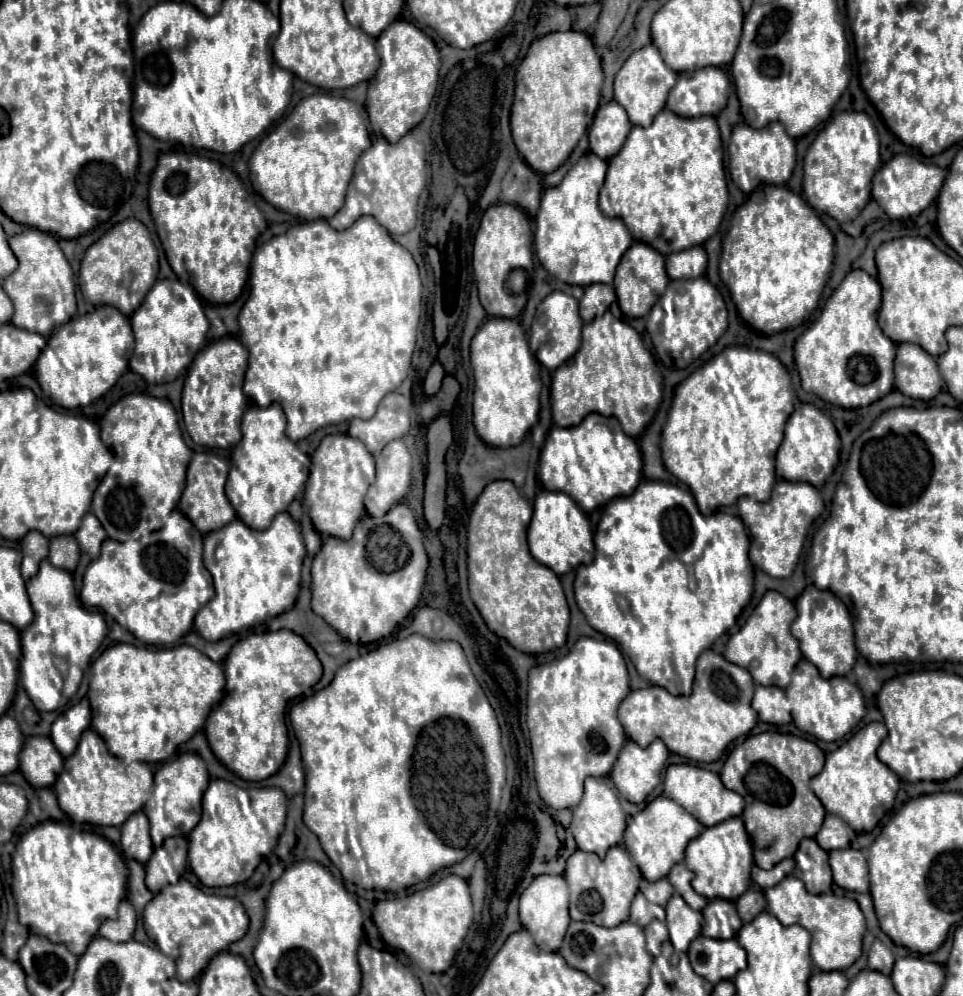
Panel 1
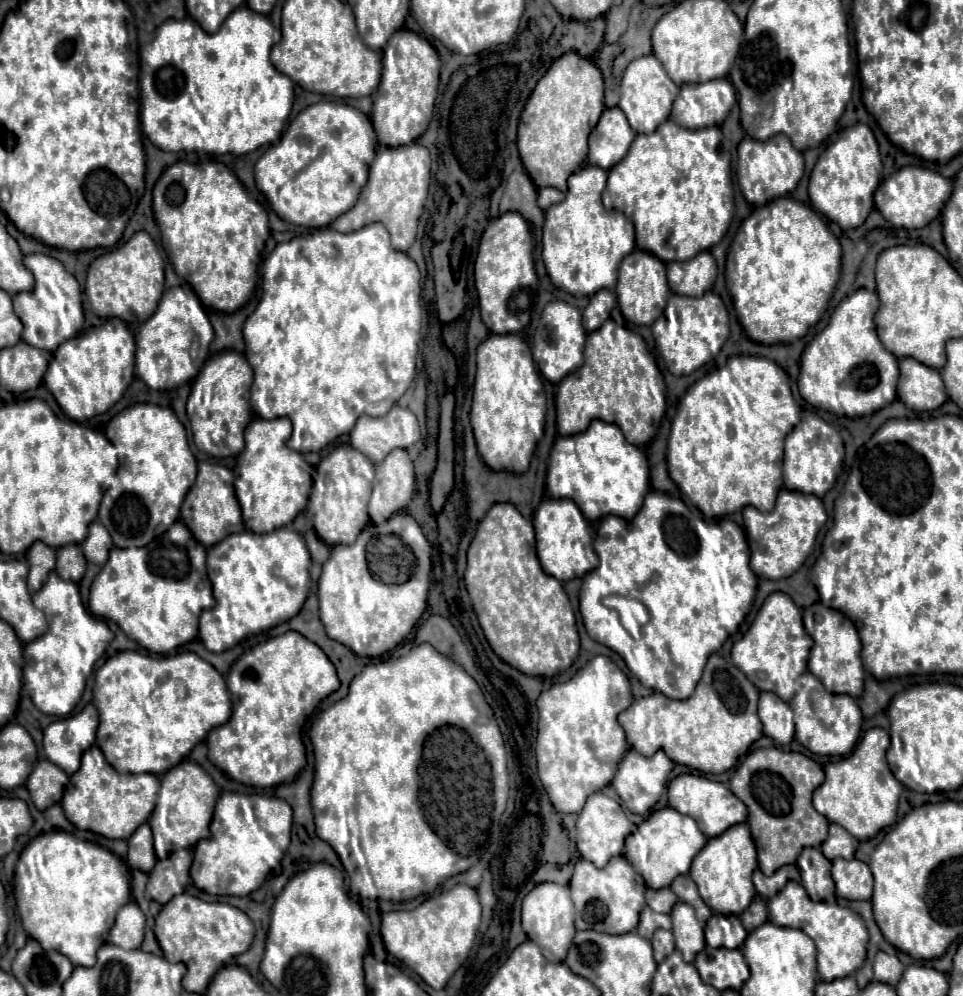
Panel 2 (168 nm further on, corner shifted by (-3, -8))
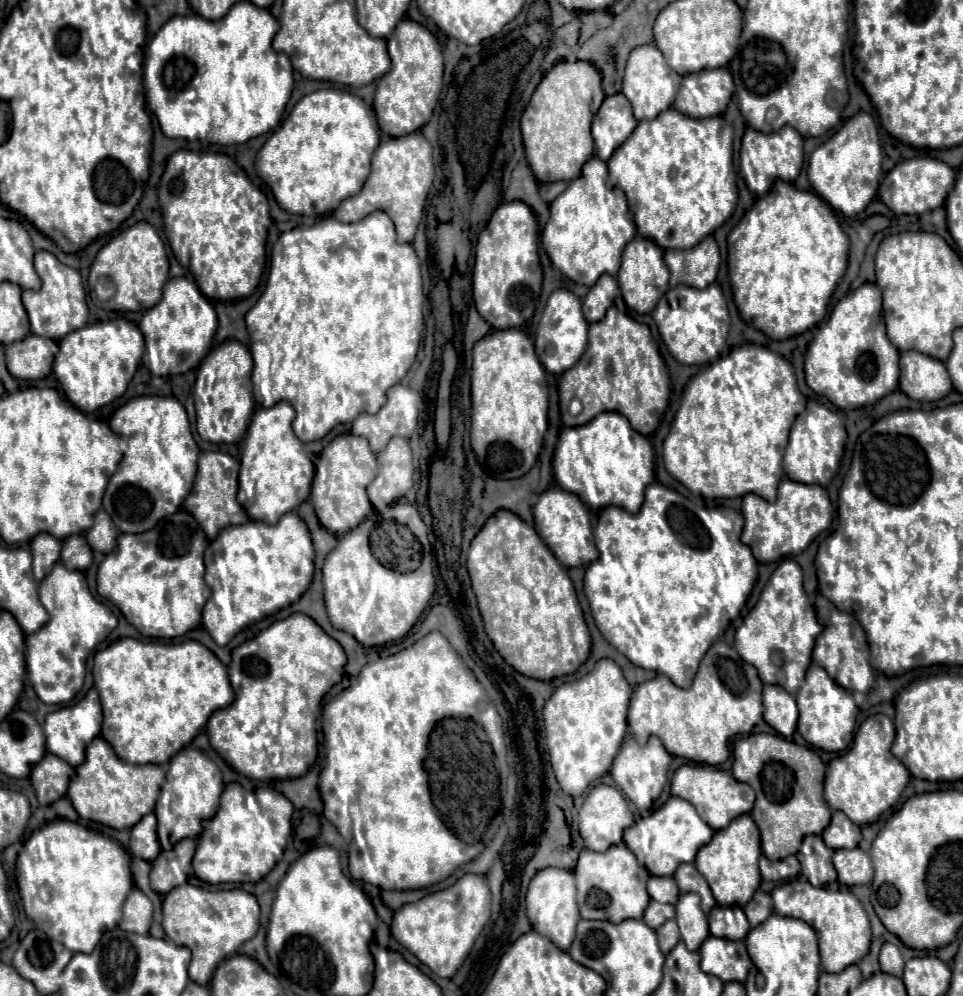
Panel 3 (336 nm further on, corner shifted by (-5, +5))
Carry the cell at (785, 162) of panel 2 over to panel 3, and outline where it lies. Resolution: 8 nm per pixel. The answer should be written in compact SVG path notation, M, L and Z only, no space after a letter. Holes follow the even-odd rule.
M784 126L774 134L764 134L754 128L748 128L744 138L742 138L742 148L740 148L740 174L746 180L750 192L756 196L764 196L776 180L784 182L794 182L800 174L802 168L802 136L790 128Z

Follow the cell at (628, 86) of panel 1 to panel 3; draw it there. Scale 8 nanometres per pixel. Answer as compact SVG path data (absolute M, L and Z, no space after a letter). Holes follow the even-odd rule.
M644 44L644 46L638 46L630 52L626 72L624 72L622 94L630 100L636 120L654 120L654 116L658 116L658 112L664 112L666 108L672 106L674 96L680 86L680 80L682 80L682 76L666 64L658 46Z

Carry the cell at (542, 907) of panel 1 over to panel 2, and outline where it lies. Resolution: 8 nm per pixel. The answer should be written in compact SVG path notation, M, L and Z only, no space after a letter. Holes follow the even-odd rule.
M540 883L536 885L522 901L522 927L530 941L534 941L554 963L564 961L574 929L574 905L570 899L570 889L558 883Z

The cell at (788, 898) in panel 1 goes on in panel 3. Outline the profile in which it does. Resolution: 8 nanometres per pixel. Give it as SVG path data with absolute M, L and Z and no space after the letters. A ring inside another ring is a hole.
M798 878L790 880L782 886L776 886L772 890L774 900L774 912L780 916L792 916L800 918L806 924L810 924L818 936L820 944L820 958L822 968L826 972L842 972L842 968L856 964L870 948L870 920L858 902L858 898L852 892L840 892L840 890L828 890L828 888L814 888L808 880Z

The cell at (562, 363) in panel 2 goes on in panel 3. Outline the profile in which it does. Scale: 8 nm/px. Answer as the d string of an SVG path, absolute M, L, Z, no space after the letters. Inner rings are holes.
M554 290L548 298L534 339L535 352L542 360L542 366L546 368L546 372L552 374L566 372L580 360L582 352L586 350L586 342L588 342L588 322L582 314L582 302L568 290Z

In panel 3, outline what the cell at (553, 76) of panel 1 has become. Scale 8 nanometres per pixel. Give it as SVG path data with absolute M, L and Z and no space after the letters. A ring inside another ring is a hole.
M558 62L544 74L520 120L526 160L538 182L568 182L580 174L584 162L594 154L590 136L592 108L598 112L602 100L602 76L590 62Z

